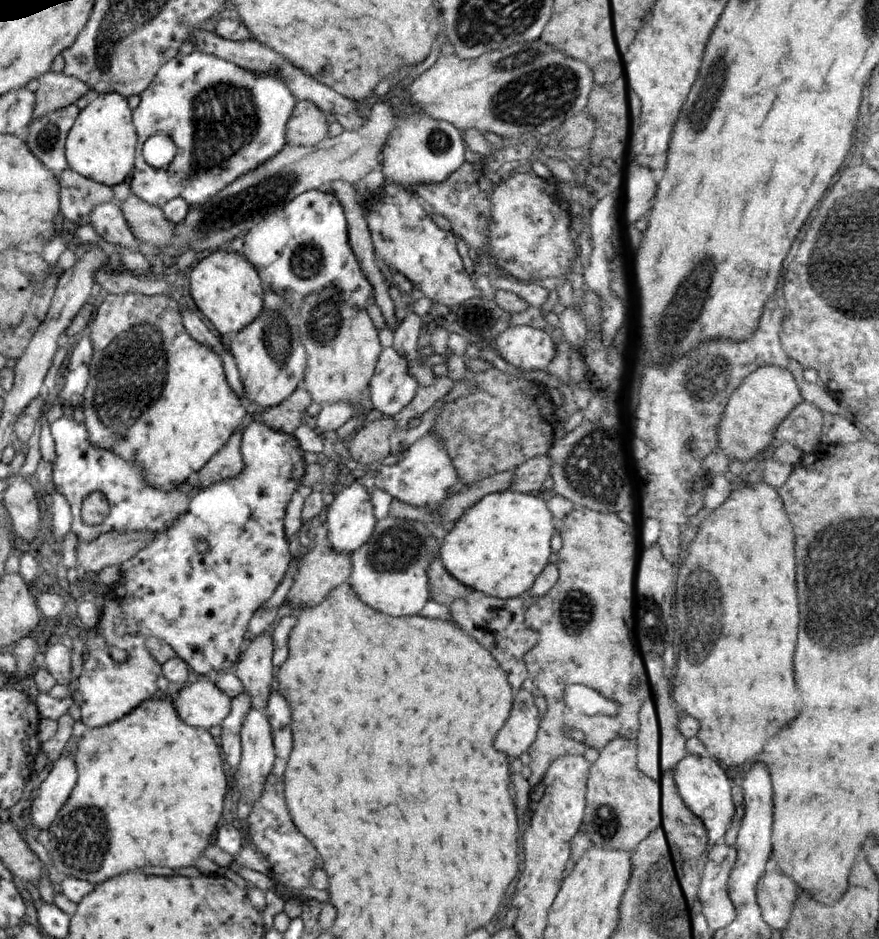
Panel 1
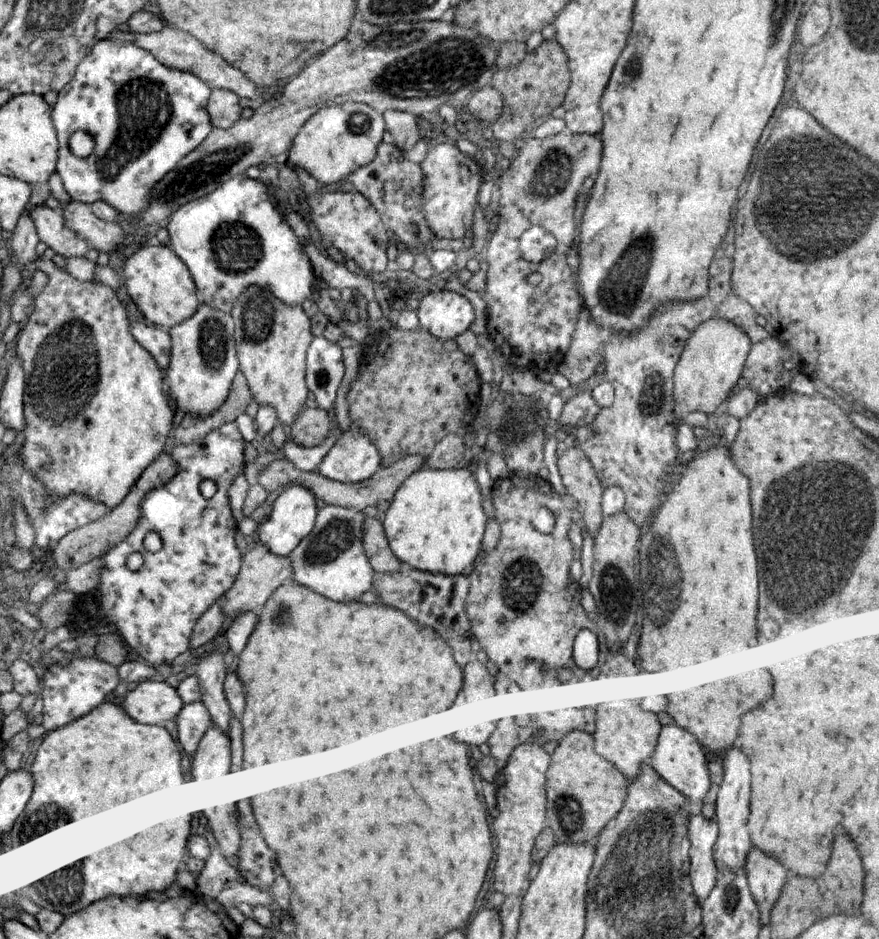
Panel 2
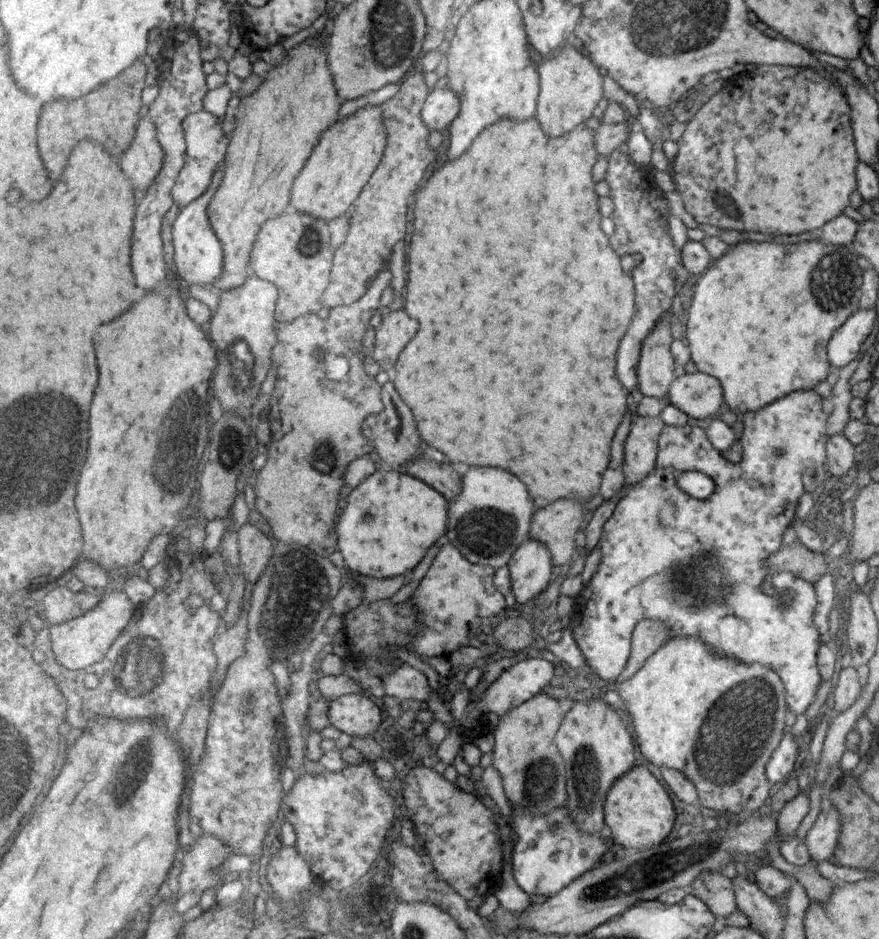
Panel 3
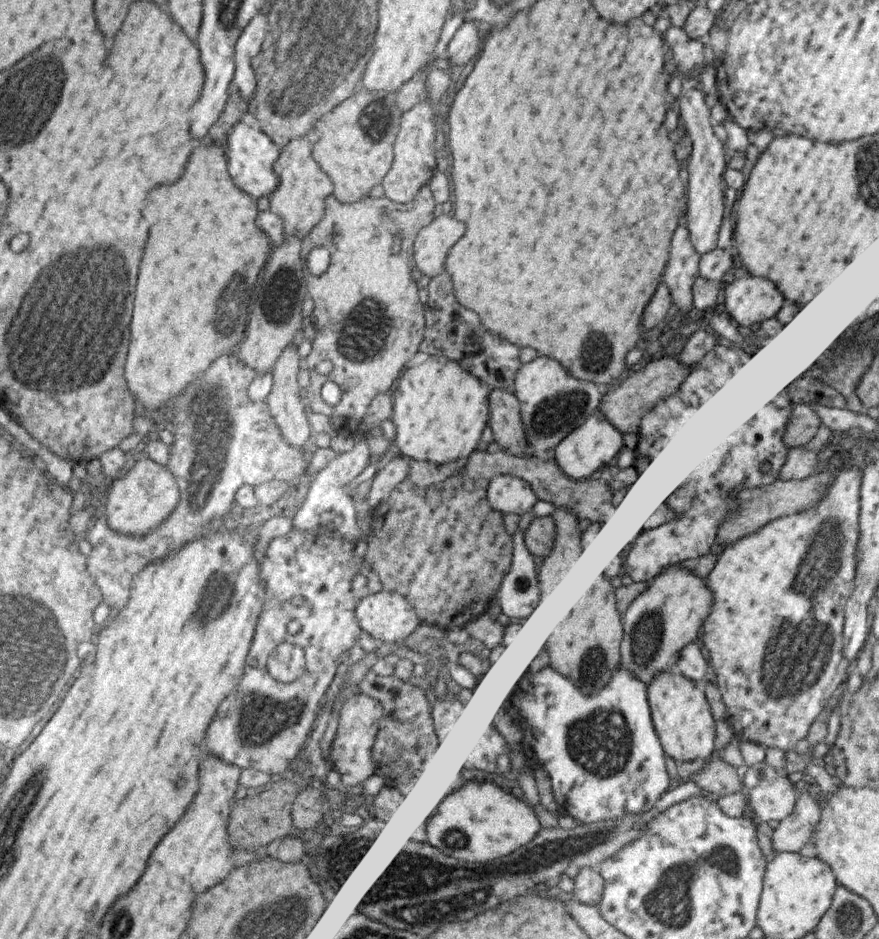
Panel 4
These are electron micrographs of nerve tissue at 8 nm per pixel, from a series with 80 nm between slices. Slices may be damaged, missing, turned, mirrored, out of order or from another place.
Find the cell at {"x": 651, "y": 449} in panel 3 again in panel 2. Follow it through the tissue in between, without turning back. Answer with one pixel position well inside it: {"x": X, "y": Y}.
{"x": 212, "y": 675}

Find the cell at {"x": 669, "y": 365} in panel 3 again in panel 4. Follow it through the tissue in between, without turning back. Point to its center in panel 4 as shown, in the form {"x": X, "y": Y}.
{"x": 704, "y": 170}

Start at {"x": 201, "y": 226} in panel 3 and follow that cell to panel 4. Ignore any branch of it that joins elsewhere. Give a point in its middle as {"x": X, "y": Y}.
{"x": 252, "y": 154}

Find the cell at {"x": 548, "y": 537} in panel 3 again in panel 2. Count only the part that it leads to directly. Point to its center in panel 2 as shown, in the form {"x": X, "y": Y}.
{"x": 262, "y": 572}

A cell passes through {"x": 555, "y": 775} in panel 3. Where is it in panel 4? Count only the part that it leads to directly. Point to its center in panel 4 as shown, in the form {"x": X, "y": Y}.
{"x": 584, "y": 643}

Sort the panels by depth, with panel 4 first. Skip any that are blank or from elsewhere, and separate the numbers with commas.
4, 2, 1, 3

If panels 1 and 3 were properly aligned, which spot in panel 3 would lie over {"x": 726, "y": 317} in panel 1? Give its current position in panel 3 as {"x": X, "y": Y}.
{"x": 114, "y": 724}

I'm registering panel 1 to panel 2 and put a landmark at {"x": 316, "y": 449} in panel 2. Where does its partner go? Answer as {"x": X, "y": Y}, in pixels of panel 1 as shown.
{"x": 376, "y": 463}

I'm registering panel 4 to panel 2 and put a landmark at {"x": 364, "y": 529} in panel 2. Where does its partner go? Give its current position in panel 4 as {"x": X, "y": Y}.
{"x": 507, "y": 425}

